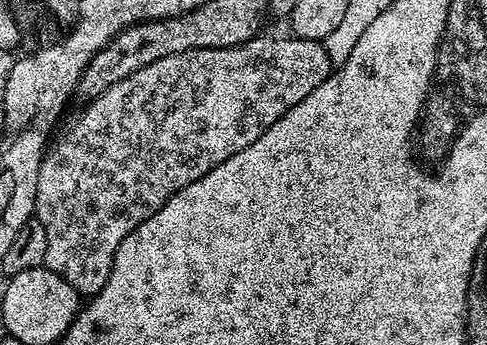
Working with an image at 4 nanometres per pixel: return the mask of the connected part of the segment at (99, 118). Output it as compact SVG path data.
M258 35L232 49L196 49L179 55L167 55L135 75L127 75L115 87L107 87L77 117L77 122L48 146L41 158L35 191L35 220L47 231L47 255L44 268L55 271L82 298L103 291L119 243L139 227L175 191L195 183L235 151L251 147L267 127L271 127L291 107L298 105L319 83L326 81L335 66L320 41L286 35Z

